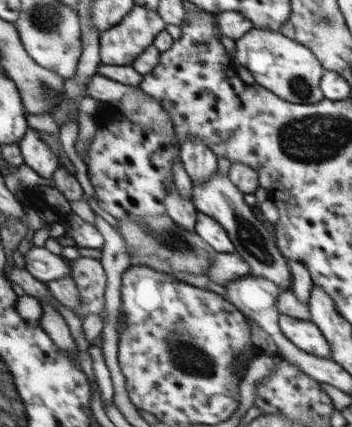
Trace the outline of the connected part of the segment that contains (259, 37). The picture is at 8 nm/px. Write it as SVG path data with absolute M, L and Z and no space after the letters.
M250 29L235 40L234 55L240 65L251 72L256 84L272 91L274 95L288 103L312 105L324 99L319 85L325 70L316 55L303 44L289 39L280 31Z

